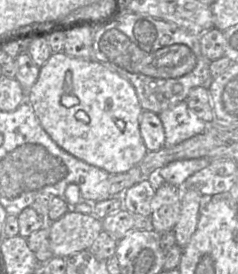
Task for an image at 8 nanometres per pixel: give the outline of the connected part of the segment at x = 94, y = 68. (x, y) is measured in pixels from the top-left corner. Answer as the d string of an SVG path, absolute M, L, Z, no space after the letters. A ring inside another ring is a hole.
M52 53L29 91L27 100L41 126L66 152L109 174L138 166L148 150L140 133L143 109L135 88L117 72L94 59Z

